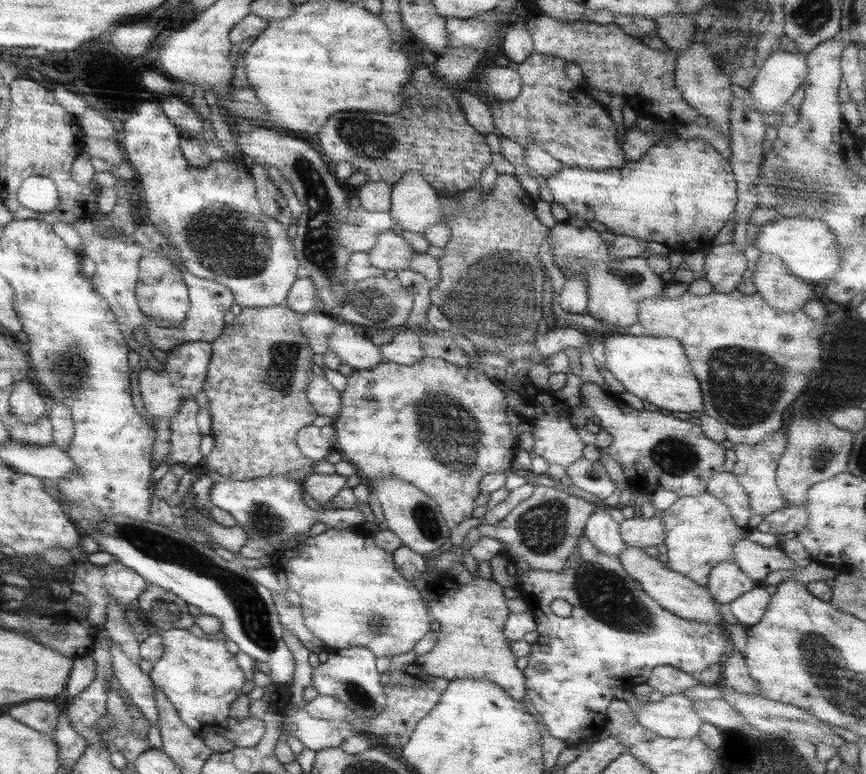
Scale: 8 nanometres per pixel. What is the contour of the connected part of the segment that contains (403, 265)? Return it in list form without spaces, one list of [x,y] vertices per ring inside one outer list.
[[[393,230],[381,232],[374,248],[367,253],[372,266],[383,271],[396,272],[410,269],[410,259],[415,255],[414,249],[408,245],[406,239]]]

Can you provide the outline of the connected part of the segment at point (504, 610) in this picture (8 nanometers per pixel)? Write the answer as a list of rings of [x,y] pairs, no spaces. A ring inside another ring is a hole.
[[[450,574],[436,577],[428,590],[431,600],[427,602],[430,607],[430,614],[436,626],[436,644],[429,652],[418,656],[415,665],[426,670],[432,677],[454,680],[455,678],[481,678],[490,682],[495,682],[503,688],[512,698],[519,700],[523,705],[523,699],[527,694],[525,685],[525,675],[522,670],[516,667],[516,656],[512,652],[509,640],[504,636],[503,626],[510,614],[510,601],[503,594],[503,587],[494,580],[484,580],[481,576],[474,575],[473,582],[459,582]]]

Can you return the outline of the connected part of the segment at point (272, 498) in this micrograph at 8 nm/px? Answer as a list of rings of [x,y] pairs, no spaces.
[[[268,475],[255,479],[237,481],[222,479],[214,482],[211,490],[211,501],[214,506],[231,514],[234,521],[245,530],[248,542],[238,552],[246,559],[269,558],[273,552],[282,548],[284,542],[308,532],[314,524],[322,523],[330,528],[340,528],[340,518],[330,524],[326,514],[308,507],[304,503],[303,483],[280,475]]]

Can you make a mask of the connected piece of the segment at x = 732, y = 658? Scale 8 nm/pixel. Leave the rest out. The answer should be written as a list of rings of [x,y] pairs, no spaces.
[[[735,648],[728,654],[724,661],[724,669],[722,669],[722,683],[728,688],[739,692],[740,694],[759,694],[759,686],[756,681],[749,676],[746,660],[741,652]]]

